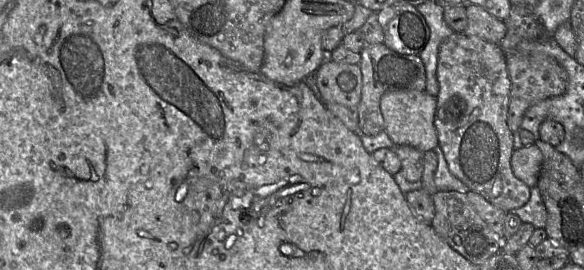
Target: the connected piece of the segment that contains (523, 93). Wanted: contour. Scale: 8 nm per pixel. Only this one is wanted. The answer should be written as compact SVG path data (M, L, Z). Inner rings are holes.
M505 51L504 53L511 82L507 123L512 132L519 132L524 114L530 106L566 92L568 74L554 58L542 52Z

